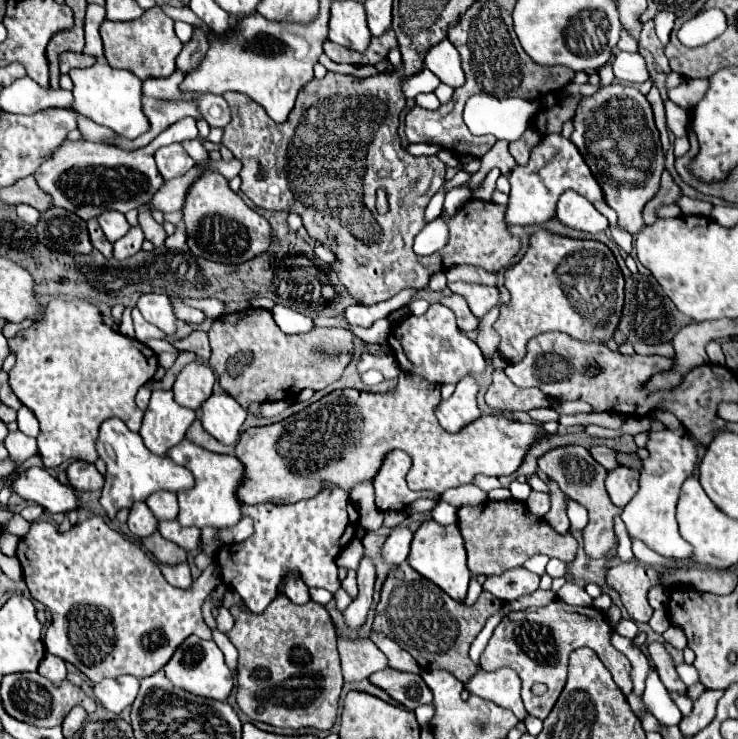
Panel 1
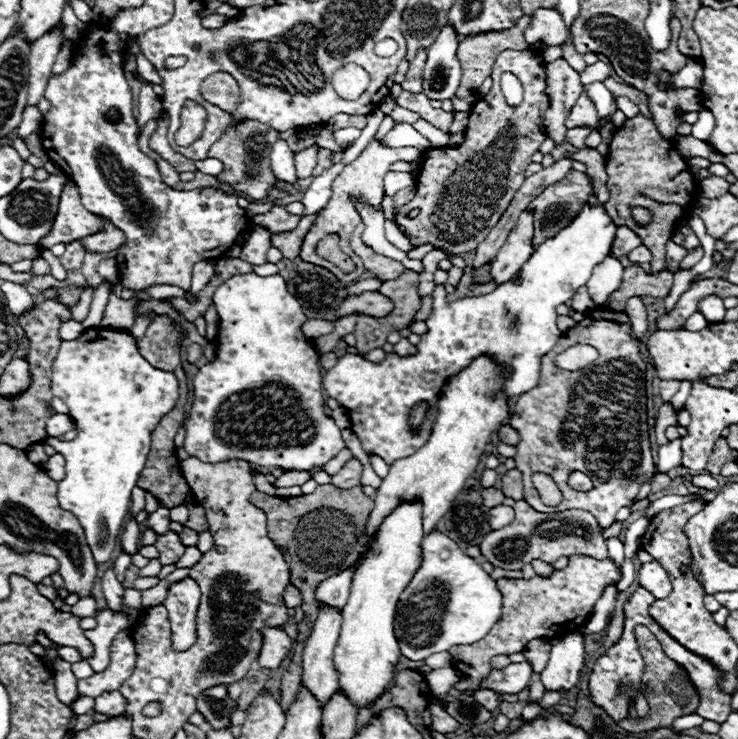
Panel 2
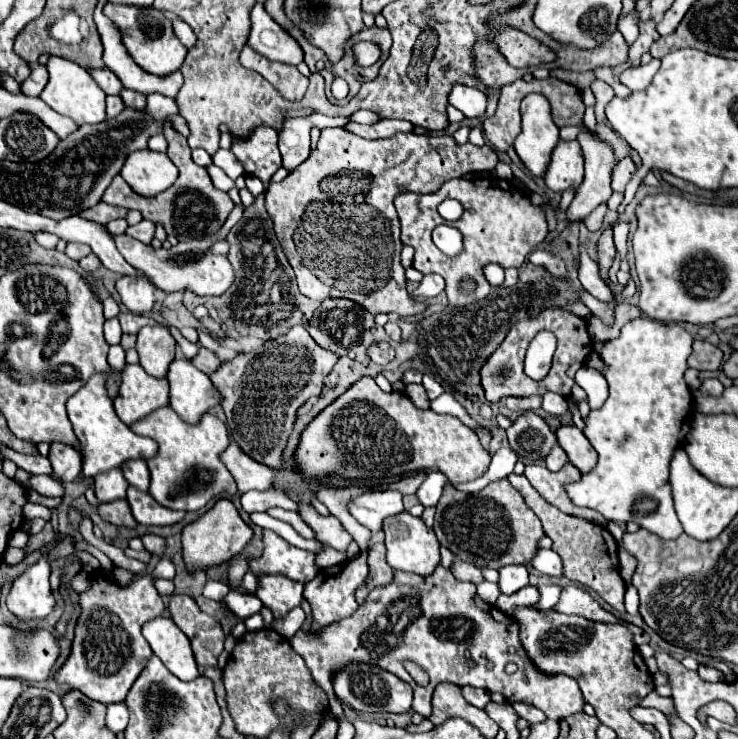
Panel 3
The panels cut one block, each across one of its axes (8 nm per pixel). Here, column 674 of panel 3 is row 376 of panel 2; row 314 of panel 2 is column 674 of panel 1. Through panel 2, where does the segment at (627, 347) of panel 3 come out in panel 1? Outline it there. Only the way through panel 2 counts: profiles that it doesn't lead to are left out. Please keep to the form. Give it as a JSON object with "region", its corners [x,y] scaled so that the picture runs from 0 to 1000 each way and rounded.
{"region":[[[921,576],[916,582],[892,582],[878,587],[875,609],[881,617],[870,622],[870,636],[867,636],[867,660],[862,671],[846,685],[843,690],[843,704],[851,714],[851,723],[856,728],[870,731],[878,742],[892,747],[894,752],[902,755],[935,755],[938,752],[938,739],[921,725],[919,709],[916,709],[916,679],[921,660],[930,647],[943,633],[946,622],[946,606],[940,593]]]}

